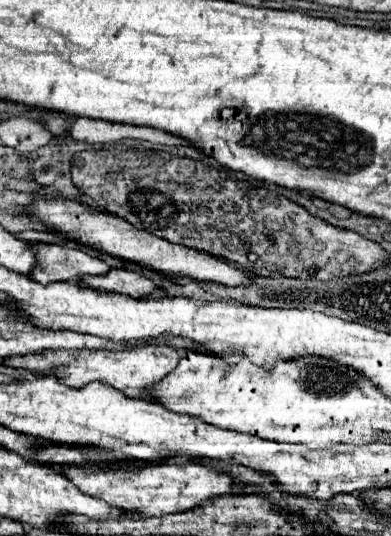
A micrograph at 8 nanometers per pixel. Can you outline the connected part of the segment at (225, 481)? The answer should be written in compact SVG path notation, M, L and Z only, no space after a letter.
M145 464L143 468L135 470L79 470L71 466L65 474L79 490L89 496L103 498L109 506L123 508L133 514L133 518L149 518L149 516L163 516L173 512L187 512L195 506L211 498L221 498L227 494L247 494L255 490L255 486L239 484L227 474L219 474L207 466L163 466L163 464Z

